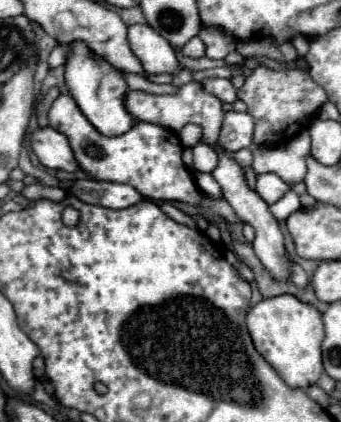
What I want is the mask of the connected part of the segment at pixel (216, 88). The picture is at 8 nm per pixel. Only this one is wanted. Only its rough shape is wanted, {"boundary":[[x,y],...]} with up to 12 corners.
{"boundary":[[205,79],[203,87],[223,103],[237,99],[229,79]]}

